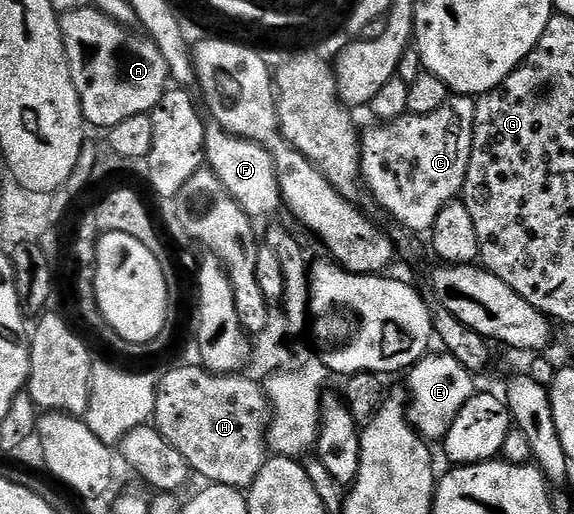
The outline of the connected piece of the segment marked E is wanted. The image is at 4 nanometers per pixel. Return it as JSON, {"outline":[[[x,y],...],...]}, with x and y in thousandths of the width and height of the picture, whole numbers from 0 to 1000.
{"outline":[[[749,685],[732,696],[711,722],[709,788],[713,792],[713,823],[725,833],[726,842],[742,856],[772,856],[793,825],[793,809],[807,802],[807,786],[821,778],[828,765],[828,732],[814,720],[793,693],[777,685]]]}

